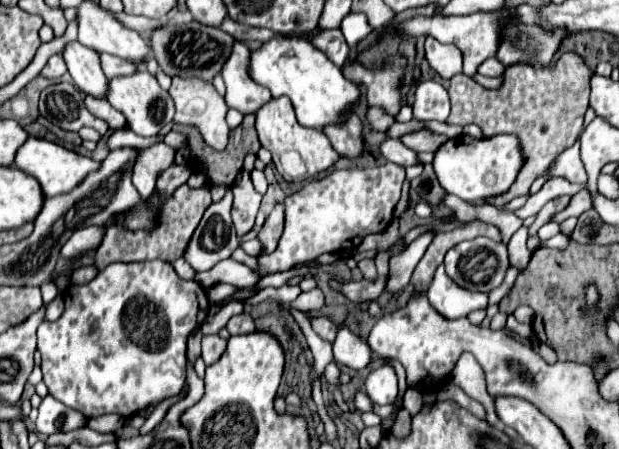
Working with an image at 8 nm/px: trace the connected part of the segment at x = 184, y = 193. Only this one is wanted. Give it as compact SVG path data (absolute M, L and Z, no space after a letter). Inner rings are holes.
M181 185L175 195L167 201L167 205L163 205L161 211L161 221L159 227L151 233L131 233L131 231L123 231L117 227L107 229L107 235L103 237L103 243L99 245L97 253L95 253L95 267L99 271L103 271L107 265L111 263L133 263L133 261L149 261L149 259L161 259L167 263L173 263L175 259L181 259L185 249L187 249L187 241L191 241L191 233L195 233L203 213L207 211L207 207L211 205L211 193L205 187L193 189L189 185Z

